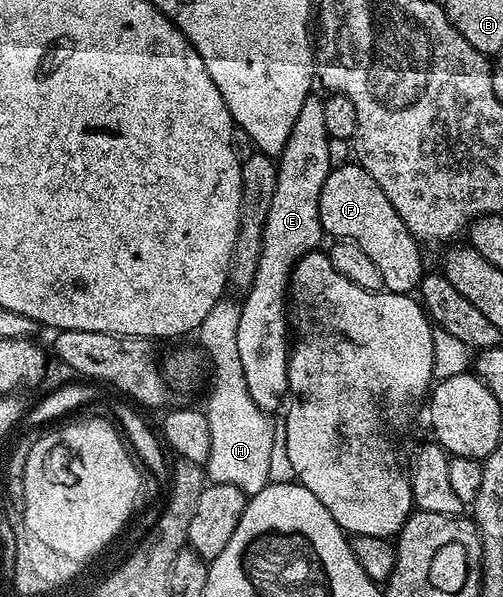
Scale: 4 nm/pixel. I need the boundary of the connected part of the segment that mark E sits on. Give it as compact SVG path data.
M310 94L306 102L302 102L298 118L294 118L294 130L290 130L290 138L276 165L274 202L270 202L270 214L266 214L258 270L254 270L254 282L243 295L244 300L239 301L238 359L242 362L246 390L250 390L254 406L269 414L279 413L288 395L288 316L290 320L292 270L307 252L317 251L321 247L320 239L326 236L318 214L318 198L322 198L322 186L334 166L330 162L330 137L323 105L319 95Z

